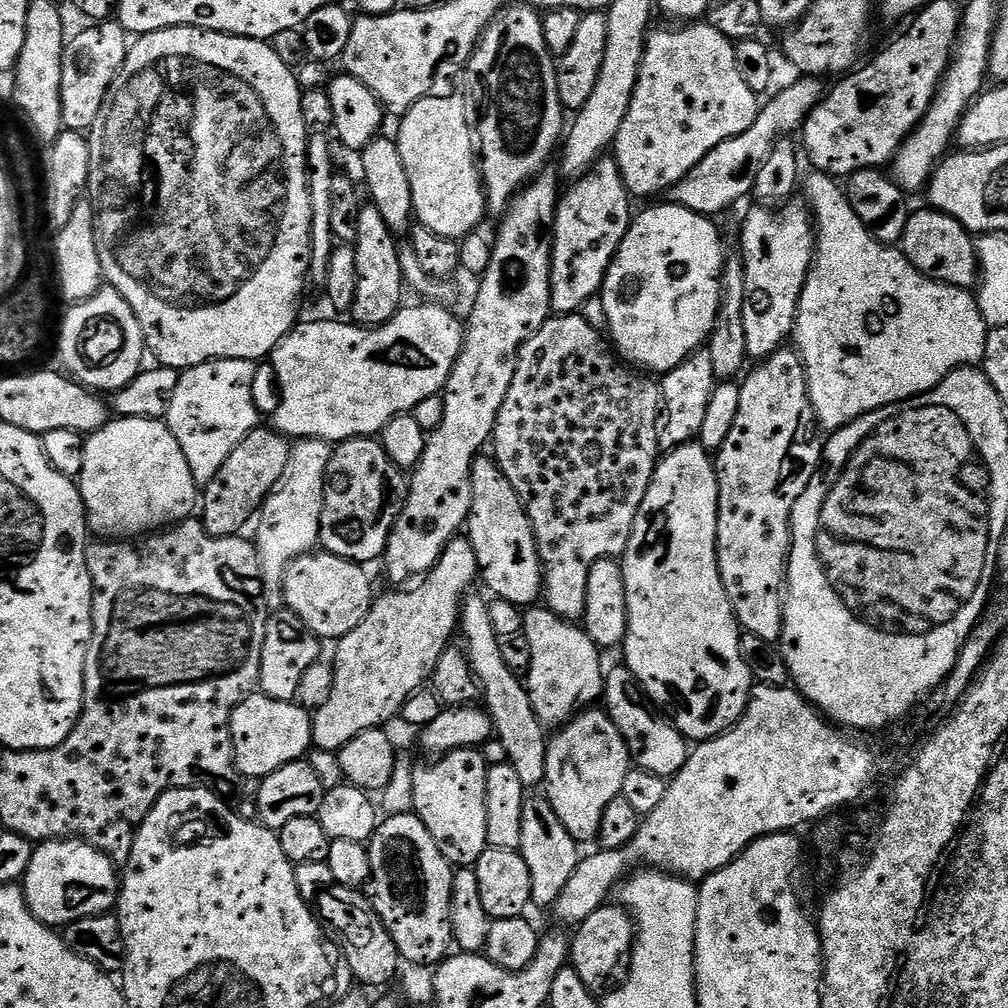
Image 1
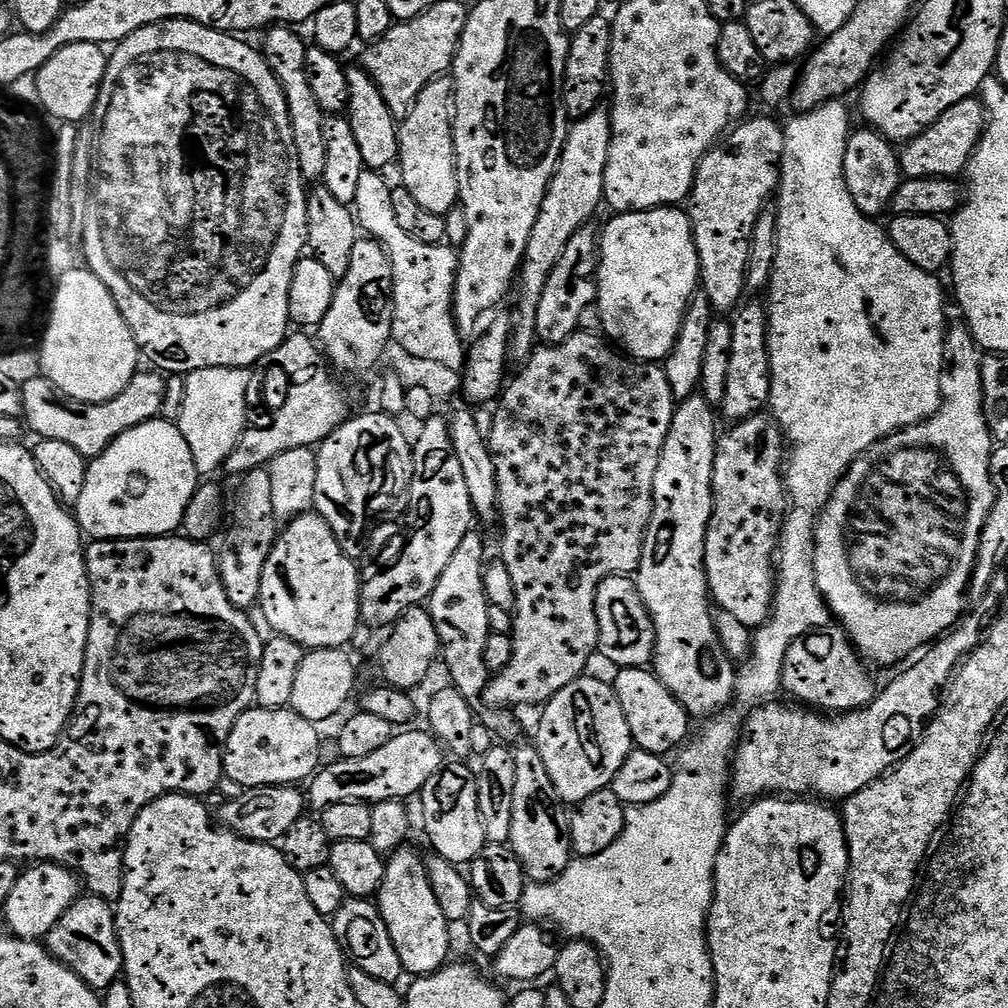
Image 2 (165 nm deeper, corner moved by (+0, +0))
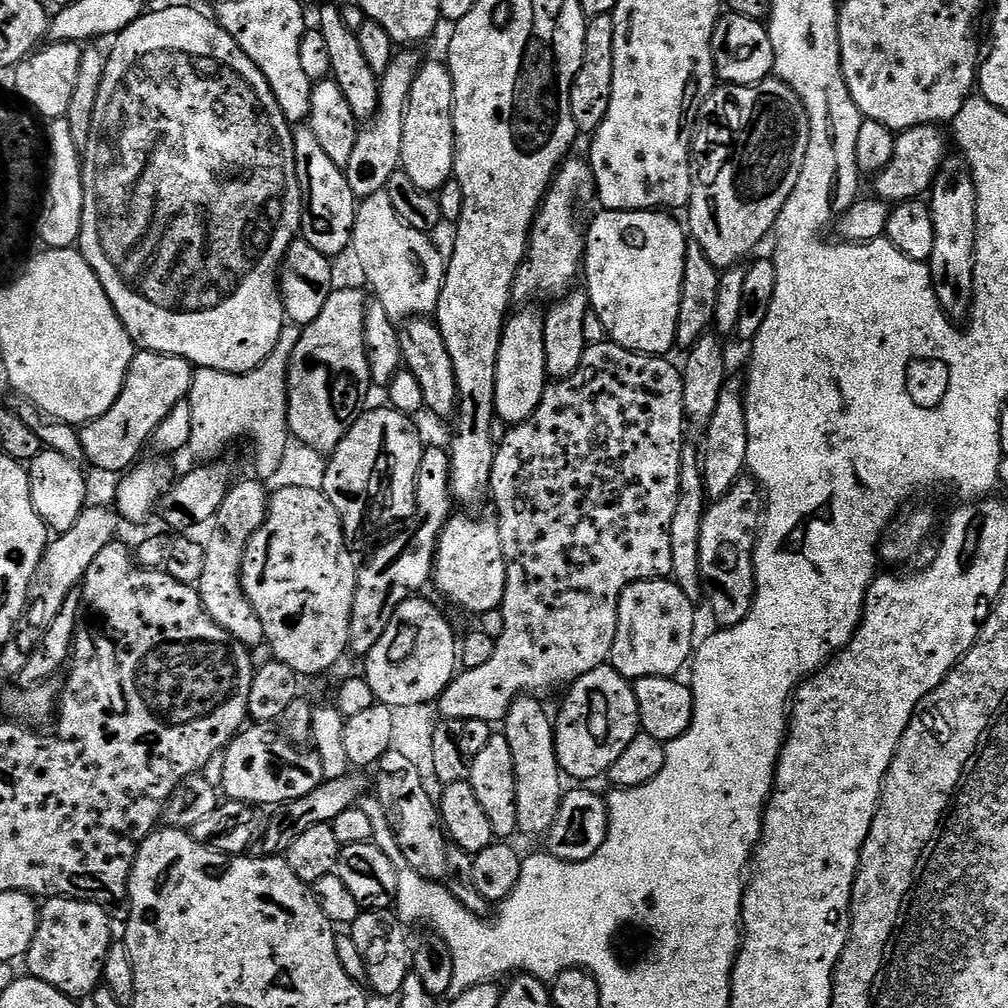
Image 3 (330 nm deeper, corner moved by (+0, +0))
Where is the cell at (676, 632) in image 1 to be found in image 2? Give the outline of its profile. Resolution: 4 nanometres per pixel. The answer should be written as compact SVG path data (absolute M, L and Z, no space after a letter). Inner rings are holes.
M703 394L690 396L677 403L670 434L666 434L666 446L654 476L652 518L644 539L642 562L634 574L636 588L656 631L655 674L692 718L711 718L725 711L731 705L728 703L733 703L738 683L737 665L728 657L718 638L716 616L712 612L714 601L708 588L708 574L704 569L704 543L712 521L714 503L712 475L718 443L716 416L718 420L717 409Z

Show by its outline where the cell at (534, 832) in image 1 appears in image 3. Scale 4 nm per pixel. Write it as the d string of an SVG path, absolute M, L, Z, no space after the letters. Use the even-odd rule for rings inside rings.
M525 694L514 701L502 721L502 735L510 742L510 755L514 758L516 783L516 827L528 836L543 837L554 826L560 799L566 788L560 785L562 773L556 761L554 720L539 704L537 697Z

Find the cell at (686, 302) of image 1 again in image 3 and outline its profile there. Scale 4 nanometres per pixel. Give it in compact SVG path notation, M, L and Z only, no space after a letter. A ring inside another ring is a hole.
M607 210L597 211L597 216L593 218L592 225L587 225L584 238L584 258L582 261L582 280L588 283L586 295L591 311L602 318L602 326L605 333L610 337L611 343L622 346L631 352L643 352L645 356L669 355L668 351L676 348L676 331L678 330L678 306L680 305L680 295L682 294L682 282L684 281L684 263L686 262L686 250L690 240L686 235L686 228L683 223L675 220L675 215L664 210L653 210L650 212L610 212Z

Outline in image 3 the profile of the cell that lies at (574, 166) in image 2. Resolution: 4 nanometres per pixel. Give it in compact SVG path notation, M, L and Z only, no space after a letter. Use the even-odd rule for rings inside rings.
M520 306L505 319L504 333L498 346L498 374L494 378L494 406L496 416L505 420L505 425L521 424L538 410L538 402L542 402L542 394L550 383L550 377L546 370L546 342L544 341L544 317L543 311L539 312L536 306Z

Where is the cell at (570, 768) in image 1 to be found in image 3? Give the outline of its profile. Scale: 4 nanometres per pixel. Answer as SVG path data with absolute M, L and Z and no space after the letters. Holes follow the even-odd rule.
M605 666L573 680L567 692L560 713L554 716L556 761L565 777L573 776L576 782L592 782L588 780L608 773L622 750L642 731L636 690L615 668Z

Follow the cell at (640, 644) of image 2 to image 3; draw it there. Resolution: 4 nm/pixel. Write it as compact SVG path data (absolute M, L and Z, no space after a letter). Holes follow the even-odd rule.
M671 579L639 580L626 586L618 602L618 626L610 657L611 667L630 682L647 676L675 677L680 674L676 672L683 668L685 671L697 639L696 612L692 608L695 608L694 601L686 598Z

